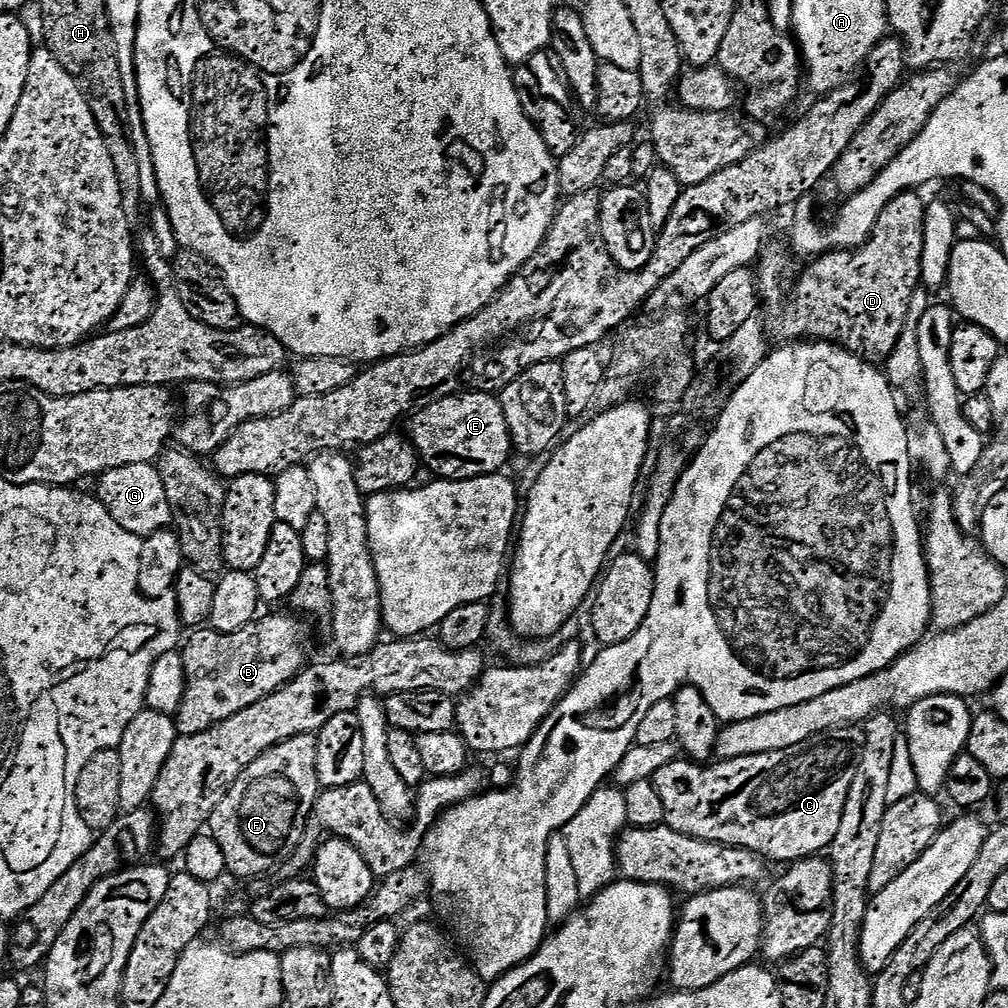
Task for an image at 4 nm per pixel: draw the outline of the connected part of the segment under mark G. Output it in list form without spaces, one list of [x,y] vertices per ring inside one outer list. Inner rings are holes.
[[[155,463],[109,468],[100,473],[95,484],[95,495],[100,505],[107,510],[110,518],[114,518],[114,522],[118,522],[118,526],[122,526],[122,530],[130,530],[130,534],[143,538],[165,531],[166,526],[172,524],[172,511],[164,503],[164,480]]]

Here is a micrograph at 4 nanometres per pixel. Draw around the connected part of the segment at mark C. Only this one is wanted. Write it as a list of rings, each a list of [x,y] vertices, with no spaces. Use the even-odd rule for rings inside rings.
[[[840,734],[812,736],[793,748],[720,760],[707,766],[683,758],[673,760],[662,766],[662,770],[654,773],[651,779],[664,807],[663,823],[676,832],[699,840],[745,848],[768,862],[793,862],[823,853],[834,842],[854,773],[852,744],[846,737],[836,735]]]

